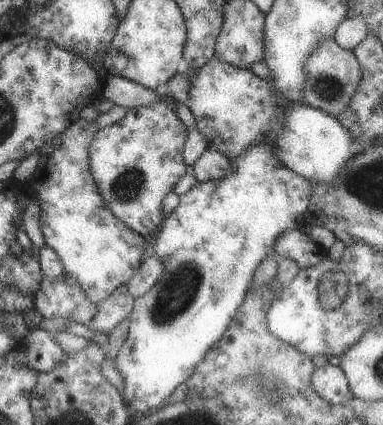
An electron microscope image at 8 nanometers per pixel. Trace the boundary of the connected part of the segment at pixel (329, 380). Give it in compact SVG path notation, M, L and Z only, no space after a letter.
M328 362L312 370L309 384L317 396L331 404L345 404L352 398L342 370Z

